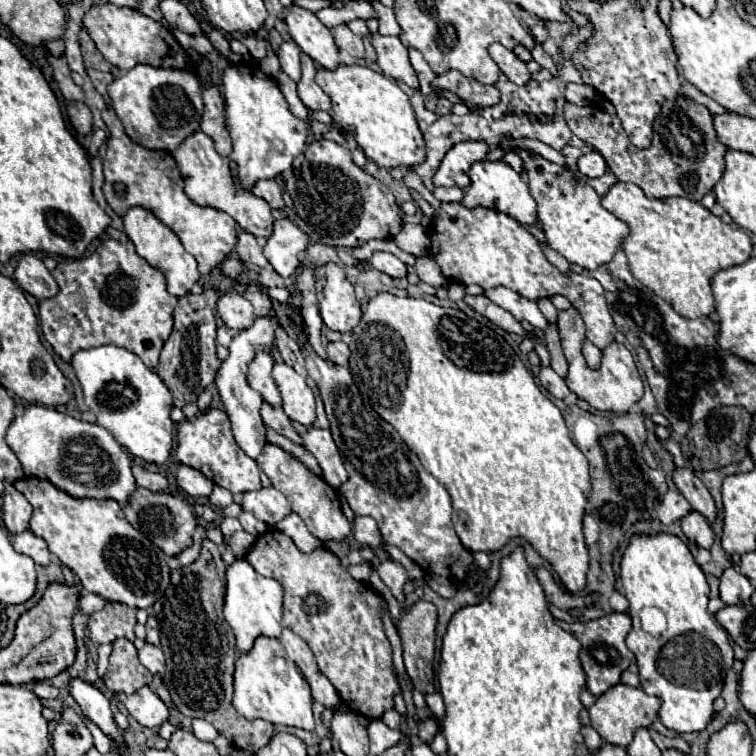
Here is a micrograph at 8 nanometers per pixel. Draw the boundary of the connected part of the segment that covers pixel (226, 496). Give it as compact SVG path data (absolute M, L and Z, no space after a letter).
M215 485L213 487L213 493L209 495L209 501L211 501L211 505L215 505L219 509L225 509L225 507L229 507L233 503L233 495L227 489Z

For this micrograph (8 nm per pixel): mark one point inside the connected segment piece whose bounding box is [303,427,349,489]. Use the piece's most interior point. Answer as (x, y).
(319, 441)

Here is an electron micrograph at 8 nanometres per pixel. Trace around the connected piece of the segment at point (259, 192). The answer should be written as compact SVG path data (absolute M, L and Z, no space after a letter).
M267 179L267 181L257 181L253 191L253 195L265 199L273 209L283 209L283 197L281 197L281 187L273 181L273 179Z

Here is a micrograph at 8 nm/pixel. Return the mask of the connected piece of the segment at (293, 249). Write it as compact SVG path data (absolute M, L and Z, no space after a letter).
M279 219L275 221L273 235L265 243L265 257L281 277L289 277L301 265L299 255L307 249L309 235L303 233L293 221Z

